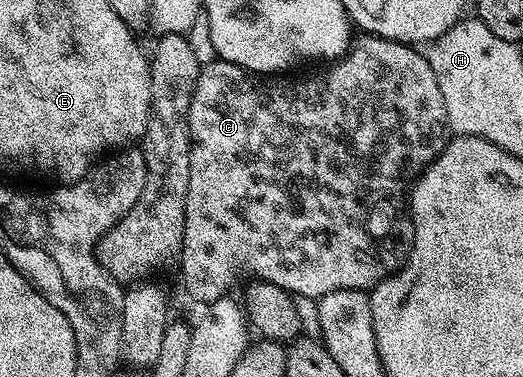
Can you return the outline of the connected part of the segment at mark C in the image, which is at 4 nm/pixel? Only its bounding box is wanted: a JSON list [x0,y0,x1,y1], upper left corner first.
[179,33,447,305]

